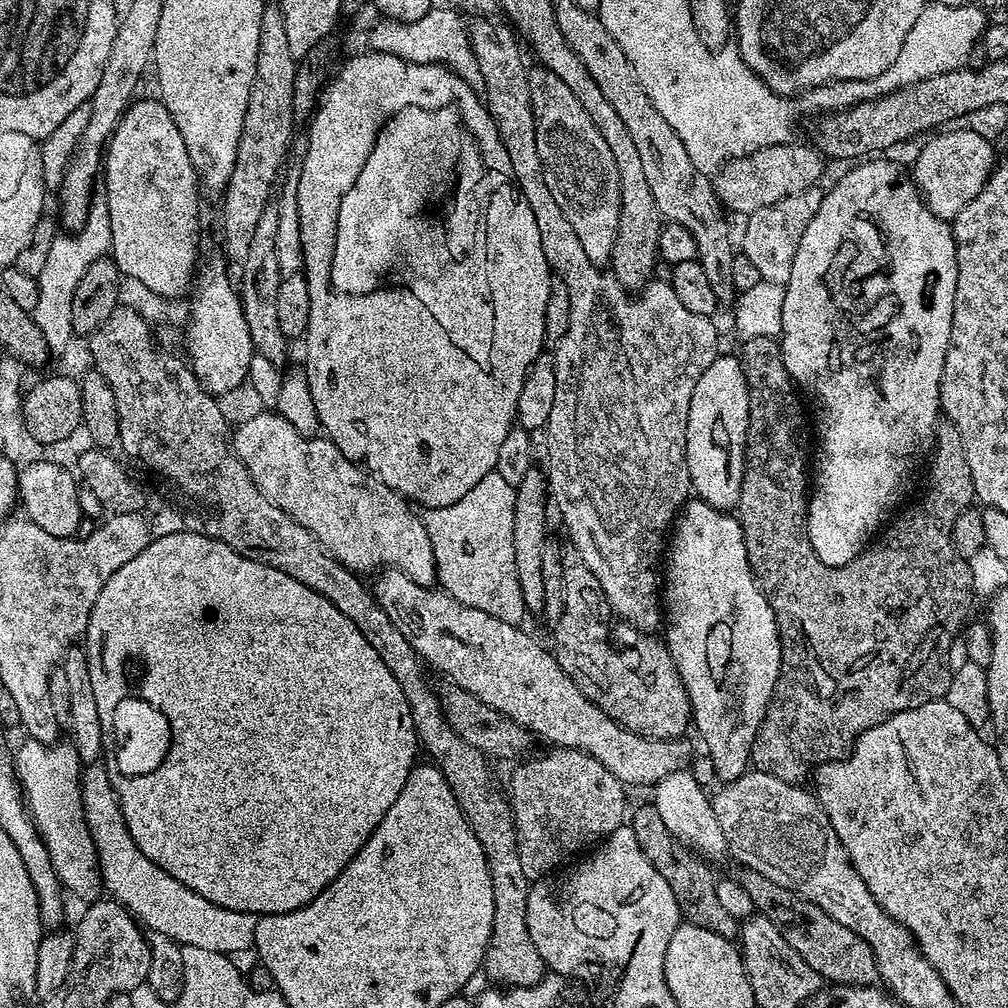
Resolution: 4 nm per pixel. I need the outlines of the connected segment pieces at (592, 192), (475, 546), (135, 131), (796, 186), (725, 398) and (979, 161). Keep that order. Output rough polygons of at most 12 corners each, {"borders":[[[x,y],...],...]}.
{"borders":[[[548,68],[528,72],[534,156],[586,258],[611,261],[618,170]],[[486,472],[425,511],[444,592],[525,619],[516,490]],[[159,99],[129,103],[106,145],[111,259],[180,291],[197,171],[156,144]],[[771,146],[729,159],[714,176],[727,211],[751,214],[805,192],[825,161]],[[735,355],[698,378],[684,424],[697,497],[732,510],[743,484]],[[966,127],[929,135],[915,183],[944,222],[984,189],[993,145]]]}

